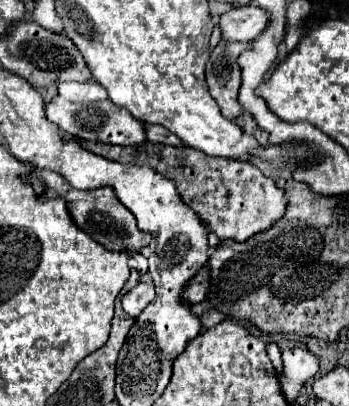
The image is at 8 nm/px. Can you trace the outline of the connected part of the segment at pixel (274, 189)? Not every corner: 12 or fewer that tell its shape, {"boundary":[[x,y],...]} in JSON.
{"boundary":[[249,162],[173,172],[183,202],[221,240],[283,216],[283,190]]}

